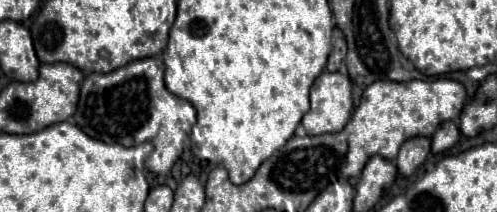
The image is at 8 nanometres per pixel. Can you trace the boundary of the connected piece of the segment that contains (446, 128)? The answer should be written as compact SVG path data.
M443 122L431 138L431 152L437 154L437 152L449 150L459 140L459 136L461 134L459 134L459 128L455 122Z

